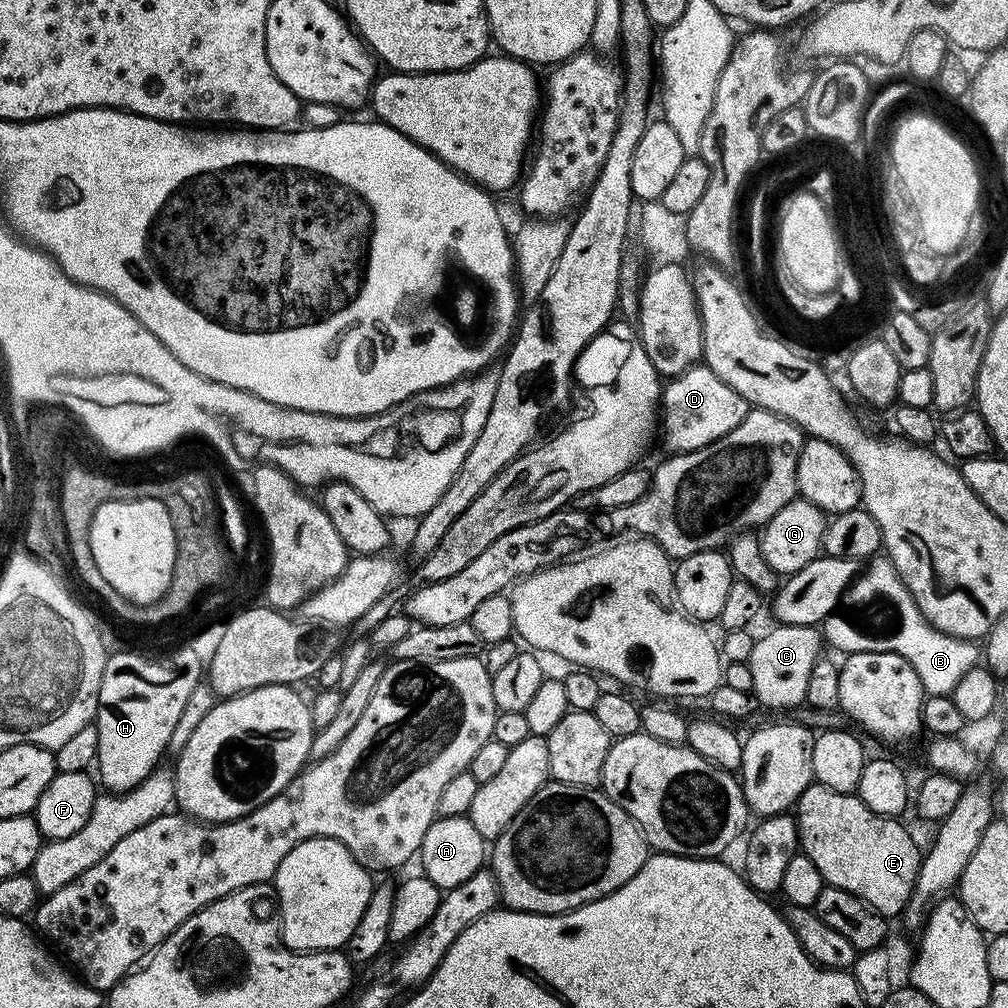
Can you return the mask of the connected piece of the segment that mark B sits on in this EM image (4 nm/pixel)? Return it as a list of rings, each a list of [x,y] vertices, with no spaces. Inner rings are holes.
[[[887,558],[873,559],[857,575],[852,585],[844,591],[842,604],[864,604],[864,600],[872,600],[872,596],[884,596],[884,600],[892,600],[892,608],[896,608],[896,632],[884,632],[884,636],[864,636],[864,632],[856,632],[856,624],[844,624],[844,615],[833,614],[824,621],[822,636],[827,643],[829,640],[840,651],[840,654],[853,652],[898,654],[906,658],[910,666],[914,666],[925,693],[933,696],[951,694],[954,686],[958,686],[959,680],[962,679],[962,674],[966,674],[966,670],[977,667],[982,656],[981,649],[971,640],[959,640],[934,630],[934,626],[926,622],[914,598],[908,593],[908,588],[896,571],[896,565]]]

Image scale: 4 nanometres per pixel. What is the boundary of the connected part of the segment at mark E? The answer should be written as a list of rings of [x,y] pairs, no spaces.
[[[815,782],[796,801],[794,815],[803,855],[808,856],[814,866],[818,866],[818,874],[822,874],[825,885],[841,888],[862,898],[885,918],[899,917],[903,913],[916,885],[922,848],[916,845],[915,838],[900,825],[899,819],[874,814],[874,810],[870,810],[870,806],[866,806],[866,802],[862,802],[859,796],[851,792],[830,790]]]

